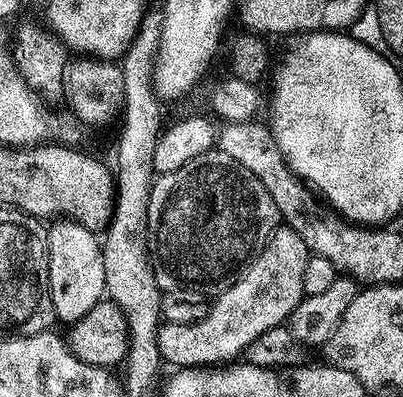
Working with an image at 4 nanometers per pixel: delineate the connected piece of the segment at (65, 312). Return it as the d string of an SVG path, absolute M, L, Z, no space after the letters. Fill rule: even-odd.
M59 221L55 228L47 231L47 248L49 249L49 289L51 290L51 304L55 310L55 318L61 324L74 325L79 319L93 309L99 300L104 298L107 286L105 285L105 265L103 264L103 248L96 232L88 227L82 227L74 221Z

